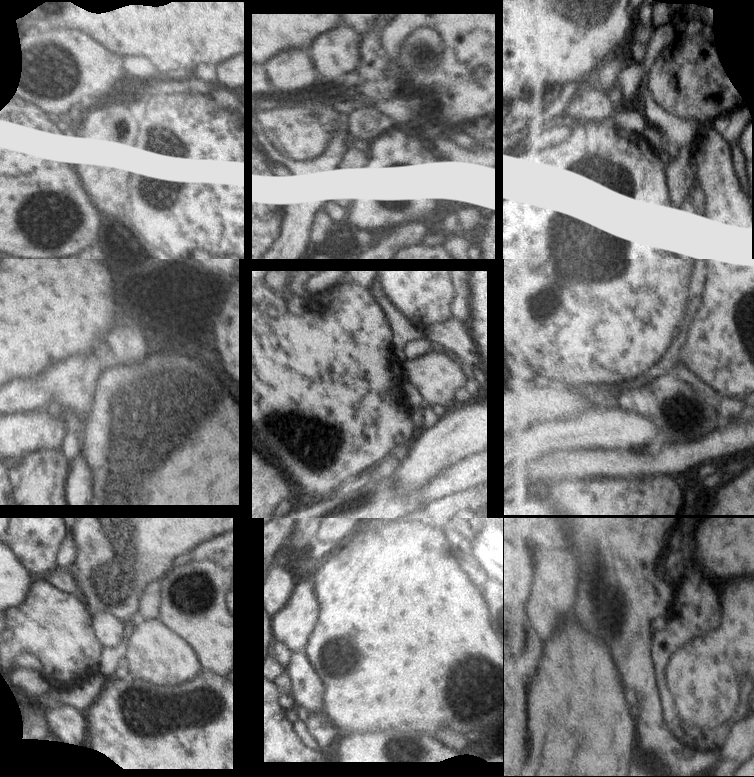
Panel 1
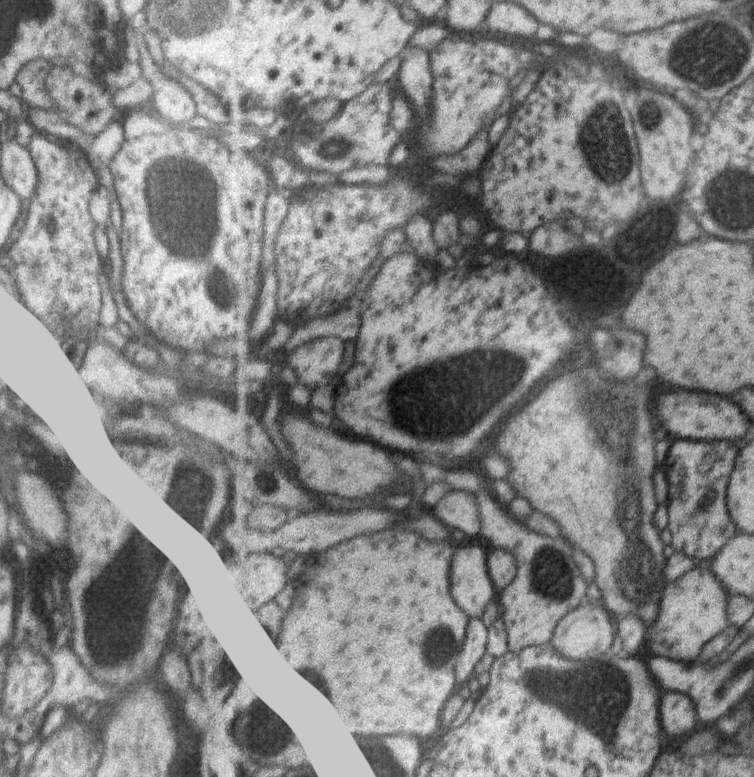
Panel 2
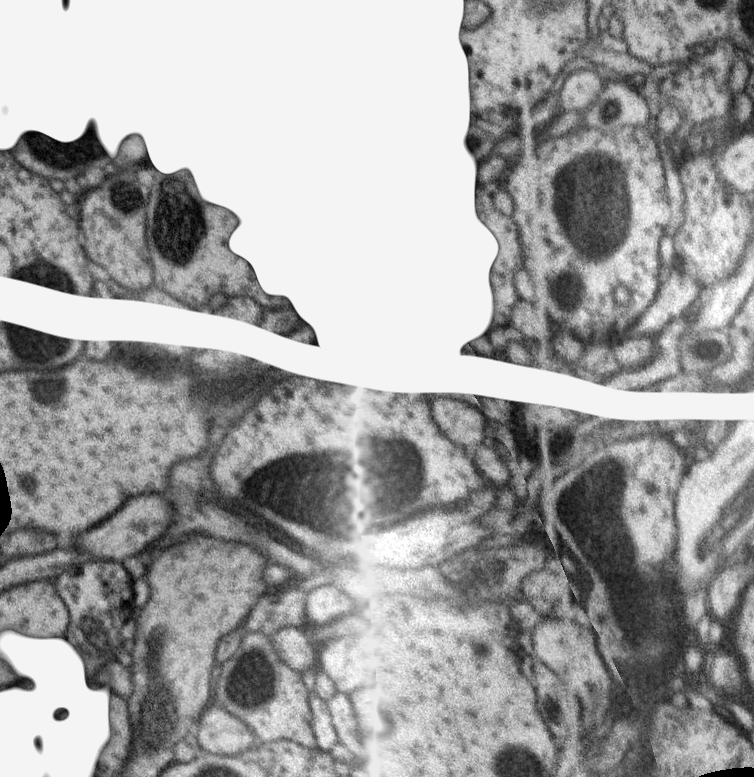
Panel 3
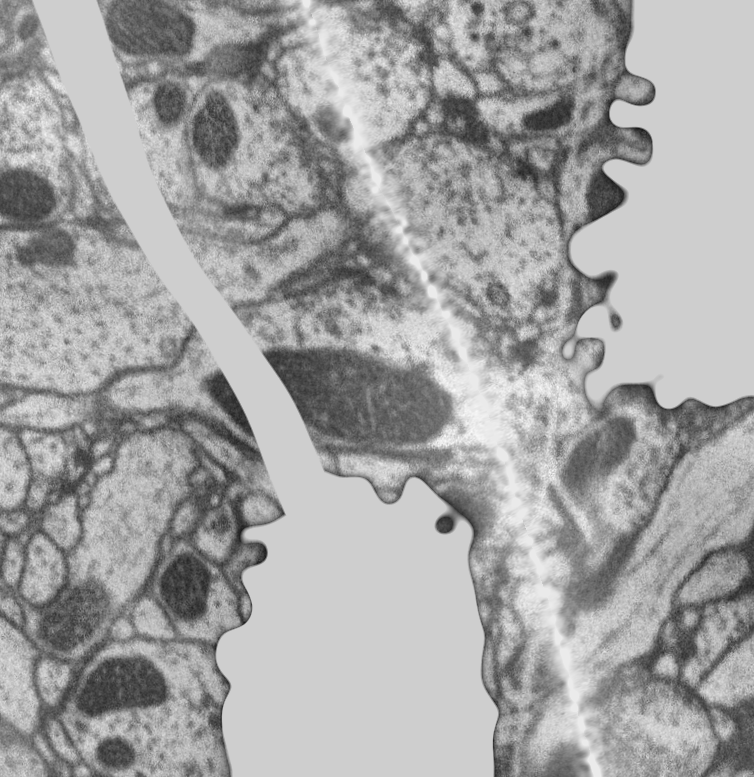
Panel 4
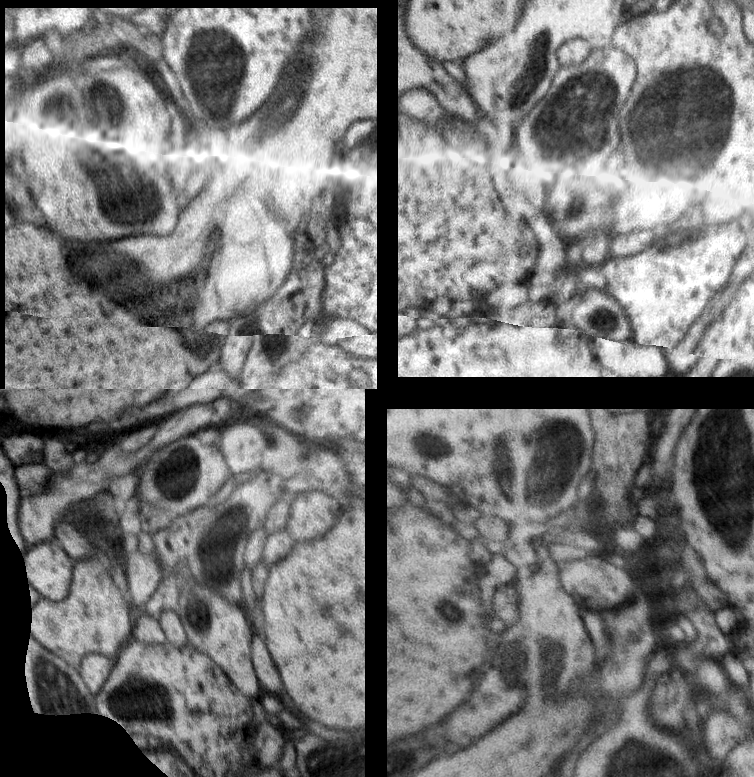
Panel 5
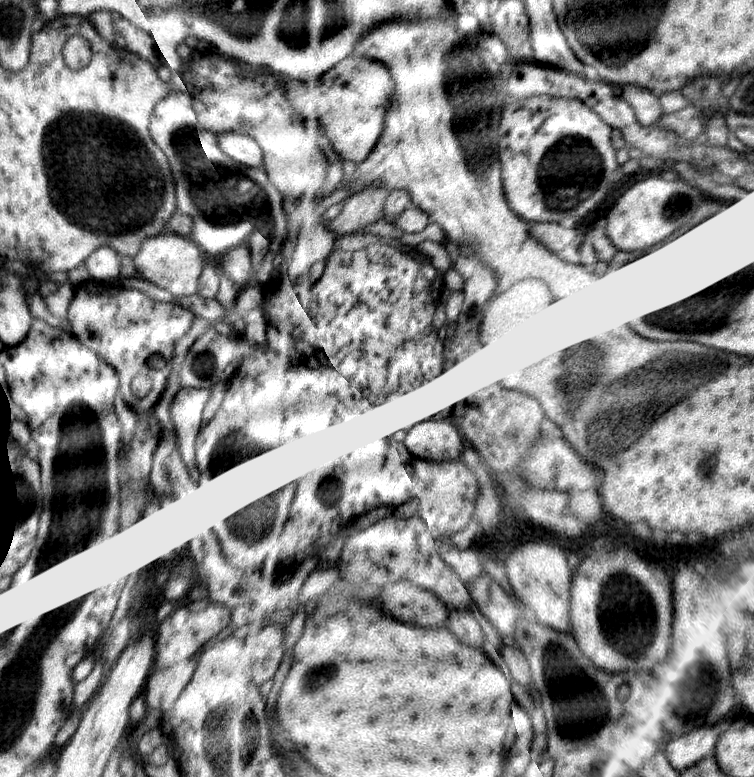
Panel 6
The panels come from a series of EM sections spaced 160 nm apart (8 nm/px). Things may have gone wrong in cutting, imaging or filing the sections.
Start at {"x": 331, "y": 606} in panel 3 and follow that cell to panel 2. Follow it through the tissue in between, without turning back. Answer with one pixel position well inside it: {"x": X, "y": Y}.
{"x": 457, "y": 511}

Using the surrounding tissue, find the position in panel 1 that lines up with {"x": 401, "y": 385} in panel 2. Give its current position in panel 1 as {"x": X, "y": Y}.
{"x": 352, "y": 418}

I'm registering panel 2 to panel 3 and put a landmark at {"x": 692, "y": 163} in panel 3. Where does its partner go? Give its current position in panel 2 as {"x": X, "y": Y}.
{"x": 82, "y": 174}

